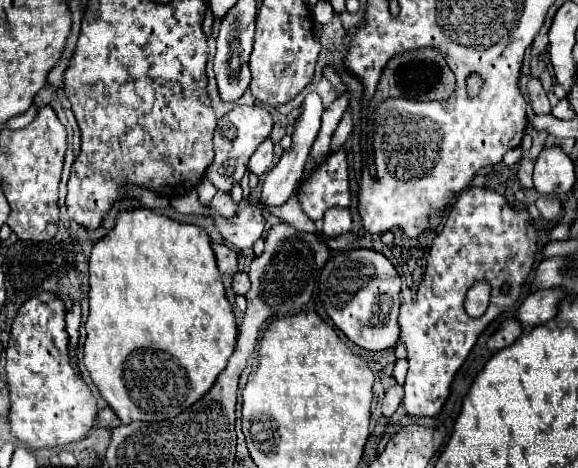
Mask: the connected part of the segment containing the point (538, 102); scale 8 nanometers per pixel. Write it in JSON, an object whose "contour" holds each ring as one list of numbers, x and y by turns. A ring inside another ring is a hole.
{"contour":[[530,77,526,91,528,91,528,101,530,101,532,109,536,111,536,115,550,113,550,109,552,109,552,107,550,107,550,101,548,101,544,89,542,89,542,83,540,83,536,77]]}

